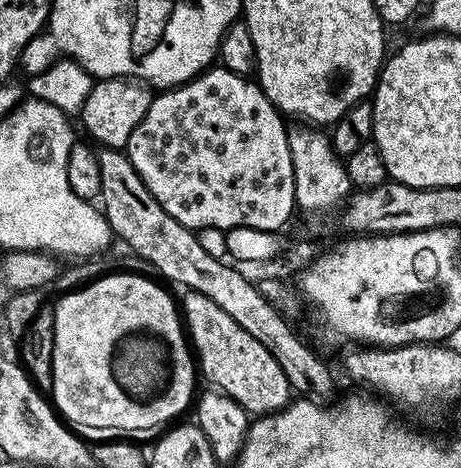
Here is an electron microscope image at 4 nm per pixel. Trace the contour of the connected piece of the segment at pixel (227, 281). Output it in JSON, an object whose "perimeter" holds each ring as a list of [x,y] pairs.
{"perimeter":[[[103,148],[98,152],[99,194],[103,197],[101,209],[107,223],[111,225],[112,235],[118,241],[120,238],[137,257],[144,258],[160,274],[160,279],[168,278],[183,286],[184,291],[201,292],[201,296],[209,296],[209,300],[213,300],[221,312],[229,312],[229,316],[233,316],[233,320],[237,320],[237,324],[241,324],[241,328],[245,328],[245,332],[249,332],[257,344],[265,344],[265,348],[269,348],[273,360],[281,364],[285,380],[289,380],[292,391],[298,397],[309,398],[320,404],[334,399],[335,378],[326,360],[295,335],[291,327],[294,325],[259,291],[258,285],[254,281],[251,283],[239,271],[242,269],[238,265],[209,256],[209,252],[201,248],[198,233],[173,220],[173,216],[169,216],[169,212],[157,204],[157,196],[145,188],[145,180],[137,176],[123,150]]]}

